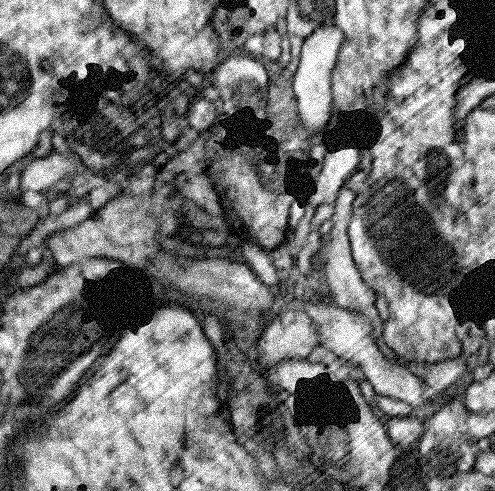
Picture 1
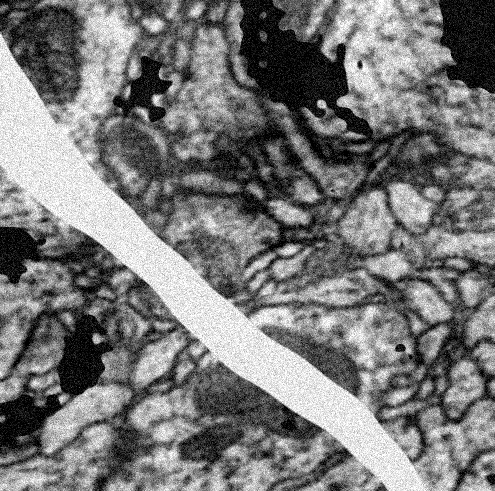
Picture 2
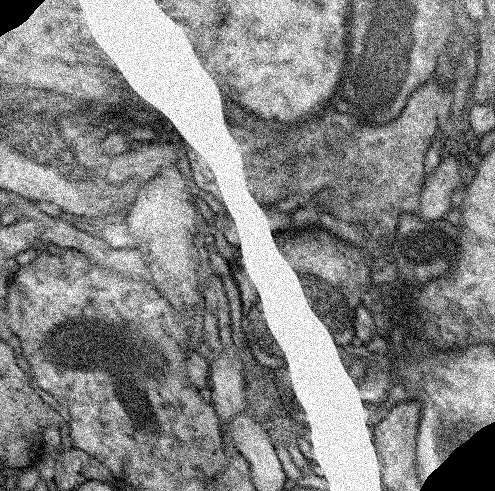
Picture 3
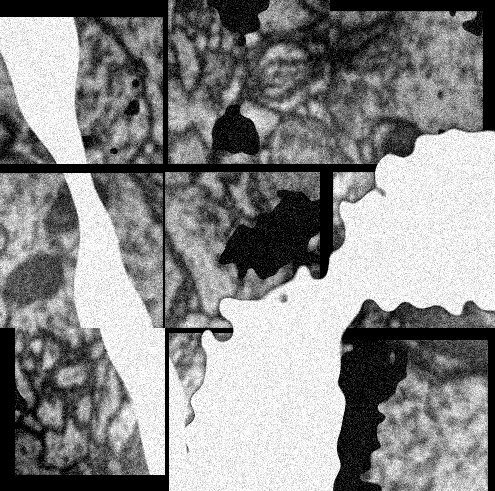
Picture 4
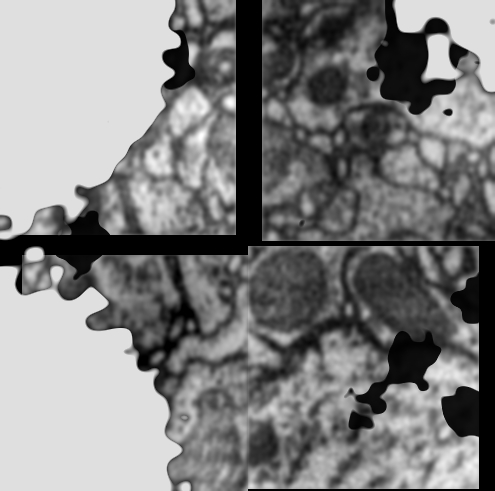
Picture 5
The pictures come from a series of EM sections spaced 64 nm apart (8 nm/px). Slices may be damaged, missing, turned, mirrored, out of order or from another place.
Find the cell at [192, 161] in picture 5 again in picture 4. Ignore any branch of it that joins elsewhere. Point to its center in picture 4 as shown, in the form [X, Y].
[208, 180]

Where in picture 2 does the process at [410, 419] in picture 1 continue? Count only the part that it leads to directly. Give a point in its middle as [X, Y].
[471, 293]

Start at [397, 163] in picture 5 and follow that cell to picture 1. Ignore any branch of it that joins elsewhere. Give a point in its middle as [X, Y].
[37, 175]

